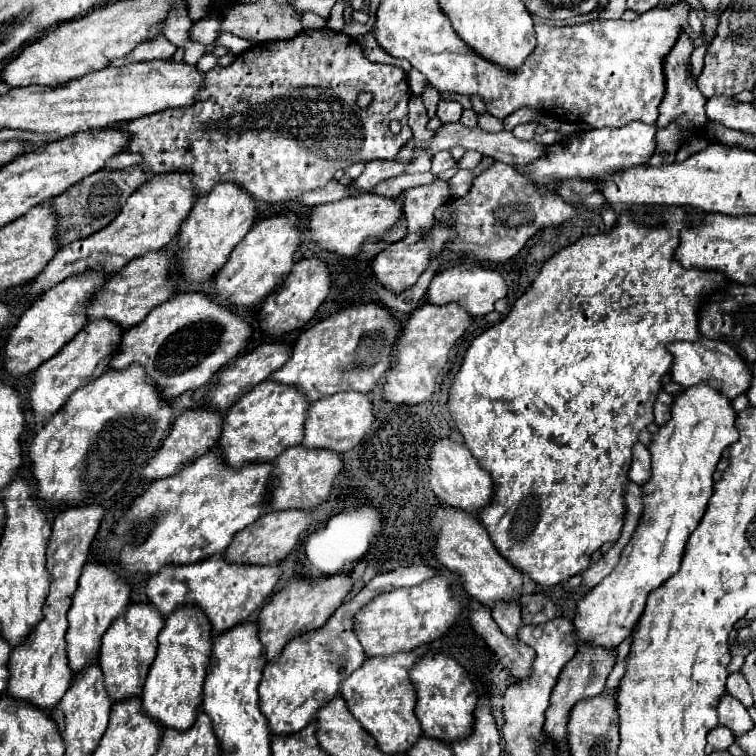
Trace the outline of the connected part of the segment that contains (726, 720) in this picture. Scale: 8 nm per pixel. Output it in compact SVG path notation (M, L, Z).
M724 693L718 701L718 717L720 717L720 723L726 725L728 729L732 729L734 735L742 735L746 731L750 731L754 725L750 721L750 715L748 711L744 709L744 705L734 699L732 695Z

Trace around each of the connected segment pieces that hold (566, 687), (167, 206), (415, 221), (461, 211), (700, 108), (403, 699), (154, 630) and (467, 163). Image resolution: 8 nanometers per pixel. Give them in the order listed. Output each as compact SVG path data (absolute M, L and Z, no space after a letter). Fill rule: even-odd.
M582 643L576 651L576 655L564 665L556 687L552 689L550 695L550 707L546 709L546 723L544 723L544 731L548 737L552 737L558 747L562 747L566 743L566 723L568 723L568 713L574 707L574 703L578 703L580 699L586 697L594 697L598 693L604 691L606 687L606 677L610 675L614 663L618 659L616 649L606 649L606 647L598 647L592 643Z
M178 169L178 171L162 173L158 177L148 179L142 187L138 187L128 197L128 203L122 207L122 211L116 215L116 219L114 219L114 223L110 223L110 227L104 227L102 231L98 231L86 239L60 247L58 253L54 255L54 259L48 263L48 267L34 279L28 293L40 295L46 289L54 287L56 283L60 283L62 279L66 279L74 273L82 273L86 269L102 267L108 275L118 273L132 259L166 247L178 235L180 225L188 217L196 199L198 199L198 193L194 189L192 175L188 171Z
M440 179L404 191L404 203L406 203L404 215L408 229L414 233L430 229L436 209L442 207L448 199L450 199L450 185L448 181L440 181Z
M494 161L492 167L474 179L472 189L466 197L458 199L458 207L454 207L454 211L458 211L458 235L448 249L454 253L466 253L470 259L502 263L514 257L536 231L564 223L578 211L578 207L564 203L558 193L540 193L534 183L526 183L512 165Z
M682 33L672 51L664 57L664 81L666 81L666 93L660 103L660 117L658 117L658 127L666 127L672 119L678 121L682 129L694 129L694 131L704 131L708 127L708 117L704 111L706 97L698 91L696 83L690 79L690 55L694 51L694 43L690 35Z
M414 651L394 653L386 657L370 657L340 687L348 711L376 739L380 751L386 755L406 753L422 737L420 723L414 715L416 689L410 679L410 669L416 663L418 655Z
M150 603L128 605L126 611L112 621L112 625L102 635L100 647L100 667L104 671L104 685L112 701L126 699L130 695L140 695L148 669L156 657L158 633L164 627L164 615Z
M466 151L464 157L458 161L458 167L460 169L474 169L480 159L482 159L482 155L478 155L476 151Z

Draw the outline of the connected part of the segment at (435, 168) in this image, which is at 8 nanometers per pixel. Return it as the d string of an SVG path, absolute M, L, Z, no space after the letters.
M440 151L440 153L436 153L434 159L432 159L432 173L438 175L438 173L442 173L442 171L454 167L454 165L456 165L456 161L454 161L454 157L450 155L450 151Z

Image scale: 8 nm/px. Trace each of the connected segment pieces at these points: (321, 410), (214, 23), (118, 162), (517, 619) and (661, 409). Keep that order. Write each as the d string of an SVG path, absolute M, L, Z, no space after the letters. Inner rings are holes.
M344 391L338 395L330 395L310 405L310 415L306 419L306 433L302 445L312 449L332 449L344 453L354 449L362 441L362 437L368 433L372 423L374 423L374 409L368 393Z
M206 15L202 17L200 21L196 21L188 33L190 41L198 41L198 43L204 43L204 45L210 45L216 41L216 37L220 35L220 25L222 25L222 19L216 17L216 15Z
M126 151L126 153L110 159L106 169L126 169L126 167L132 167L132 165L142 165L142 155Z
M498 603L492 611L492 619L498 623L500 631L510 637L518 639L518 631L522 627L522 617L520 617L520 607L516 603Z
M656 403L654 405L654 415L656 415L656 425L662 427L670 419L670 405L666 403Z

